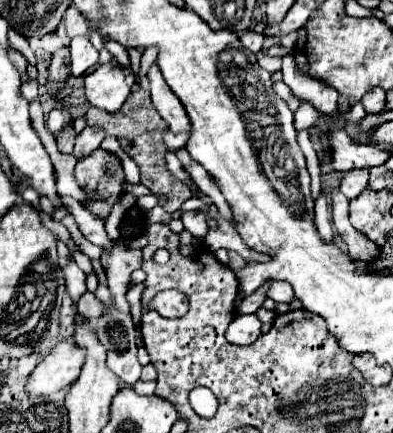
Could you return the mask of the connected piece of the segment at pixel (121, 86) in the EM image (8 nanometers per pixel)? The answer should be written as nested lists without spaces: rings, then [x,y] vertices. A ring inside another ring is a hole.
[[[113,58],[85,76],[85,96],[91,106],[105,112],[117,112],[133,86],[133,72],[119,66]]]

